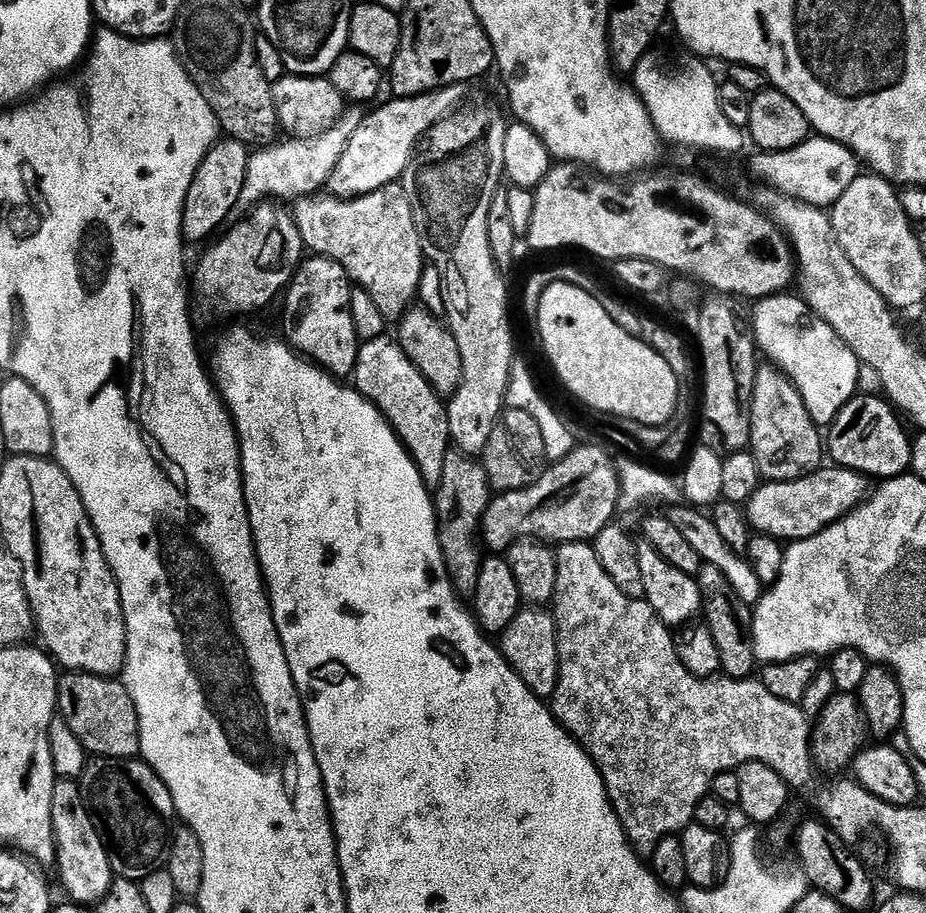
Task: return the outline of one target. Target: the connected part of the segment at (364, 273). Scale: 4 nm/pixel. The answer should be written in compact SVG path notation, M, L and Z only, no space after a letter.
M403 183L387 184L382 186L382 190L351 198L331 194L302 196L295 201L294 215L305 249L343 266L353 285L371 294L374 302L378 302L378 310L382 310L384 317L399 318L408 311L420 291L420 279L426 267L426 257L420 245L420 235L412 221L410 198L406 198Z

